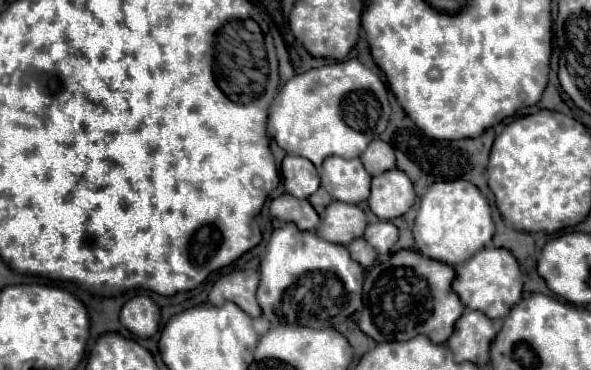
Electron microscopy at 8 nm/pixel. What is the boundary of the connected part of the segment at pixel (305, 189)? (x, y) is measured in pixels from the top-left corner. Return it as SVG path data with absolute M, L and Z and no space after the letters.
M286 155L282 161L282 181L286 193L294 197L310 197L320 187L316 167L298 155Z

